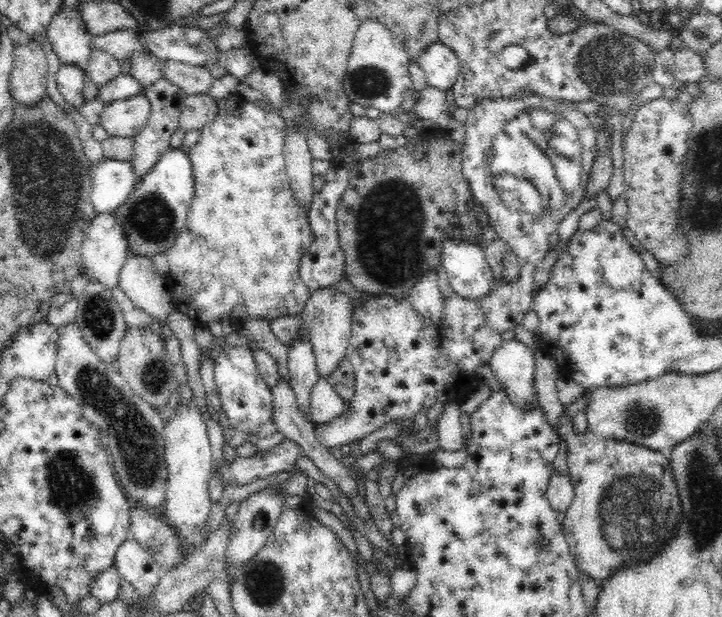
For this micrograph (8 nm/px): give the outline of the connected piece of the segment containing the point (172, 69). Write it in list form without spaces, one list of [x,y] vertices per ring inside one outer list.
[[[162,60],[162,78],[177,84],[188,95],[208,95],[212,88],[212,74],[203,66]]]

